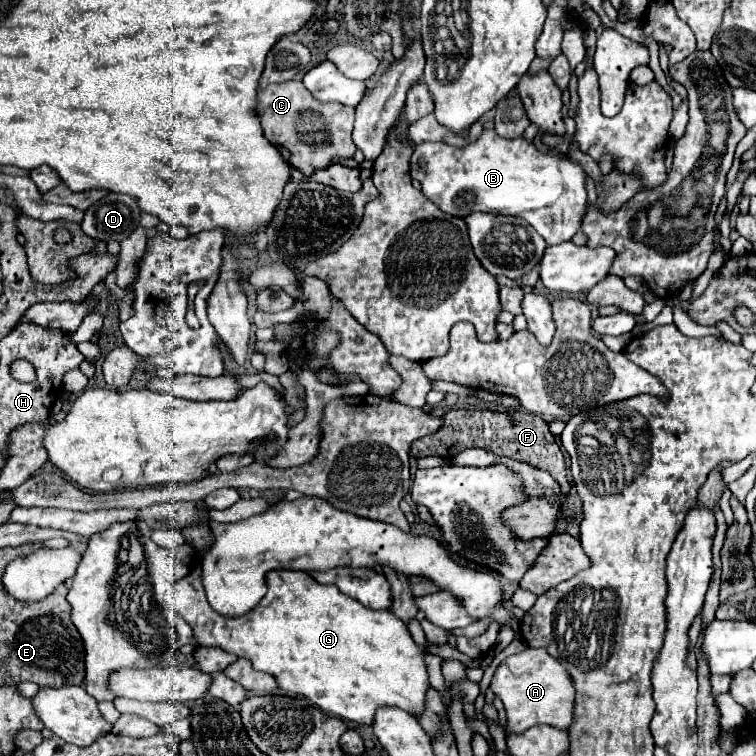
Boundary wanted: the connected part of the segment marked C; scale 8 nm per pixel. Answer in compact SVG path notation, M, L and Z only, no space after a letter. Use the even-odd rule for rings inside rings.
M297 80L285 82L285 84L269 84L267 88L259 90L259 116L263 124L265 138L275 144L275 148L281 152L285 162L289 162L295 170L299 170L305 178L311 178L315 170L323 170L325 166L331 166L337 158L353 158L357 146L351 140L353 130L353 118L355 110L345 104L335 102L317 102L313 94ZM303 114L319 114L321 126L305 126L305 138L303 142L301 134L297 132L297 122Z

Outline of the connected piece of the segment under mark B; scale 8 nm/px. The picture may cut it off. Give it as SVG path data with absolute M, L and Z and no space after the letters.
M483 128L481 136L465 146L453 148L443 142L423 142L415 148L411 156L411 178L421 184L421 192L429 198L437 208L457 218L465 218L471 212L489 212L489 214L505 214L525 218L543 238L551 244L571 242L571 238L581 230L581 222L587 210L587 186L585 186L585 170L579 162L571 158L559 158L553 154L541 152L533 142L525 142L519 138L501 138L495 130Z

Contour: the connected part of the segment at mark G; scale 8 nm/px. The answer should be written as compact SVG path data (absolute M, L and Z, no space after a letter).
M199 562L193 564L191 576L193 582L179 580L175 584L175 590L167 594L167 604L193 626L199 646L217 646L239 658L251 660L255 670L273 674L279 688L307 696L313 704L323 708L323 712L341 716L343 720L371 726L375 712L381 706L397 706L413 716L425 712L429 690L429 674L425 666L427 648L419 646L411 638L405 622L401 624L399 618L389 614L389 610L369 610L357 600L341 594L337 586L323 586L305 572L271 570L267 574L267 596L261 600L257 616L245 614L241 618L221 618L205 598Z

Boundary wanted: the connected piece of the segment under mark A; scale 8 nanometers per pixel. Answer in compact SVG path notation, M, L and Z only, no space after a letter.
M527 648L503 660L491 680L491 690L501 698L507 712L507 730L521 734L539 724L567 730L573 724L575 686L569 672L547 654L545 648Z

